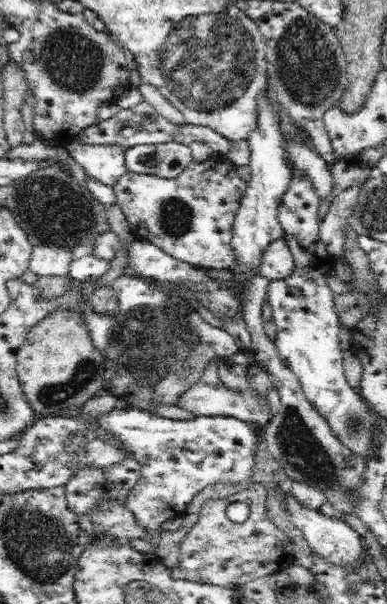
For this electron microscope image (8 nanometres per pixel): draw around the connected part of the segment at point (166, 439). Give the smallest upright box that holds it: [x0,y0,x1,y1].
[96,407,258,546]

